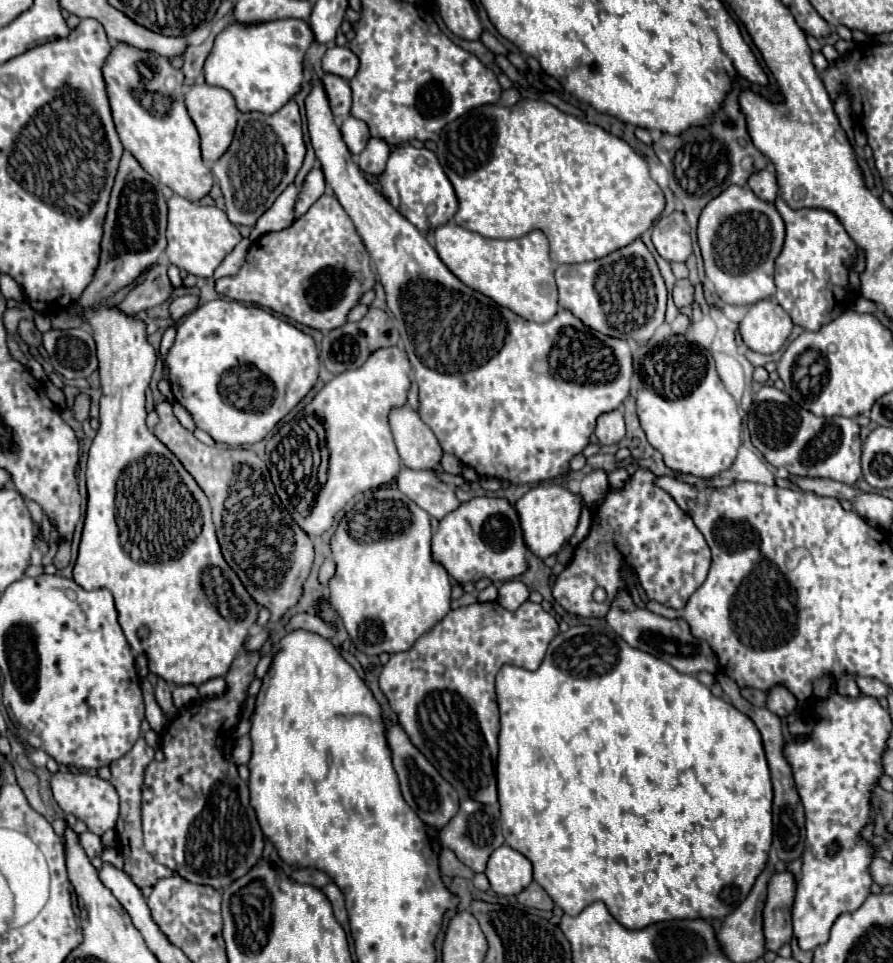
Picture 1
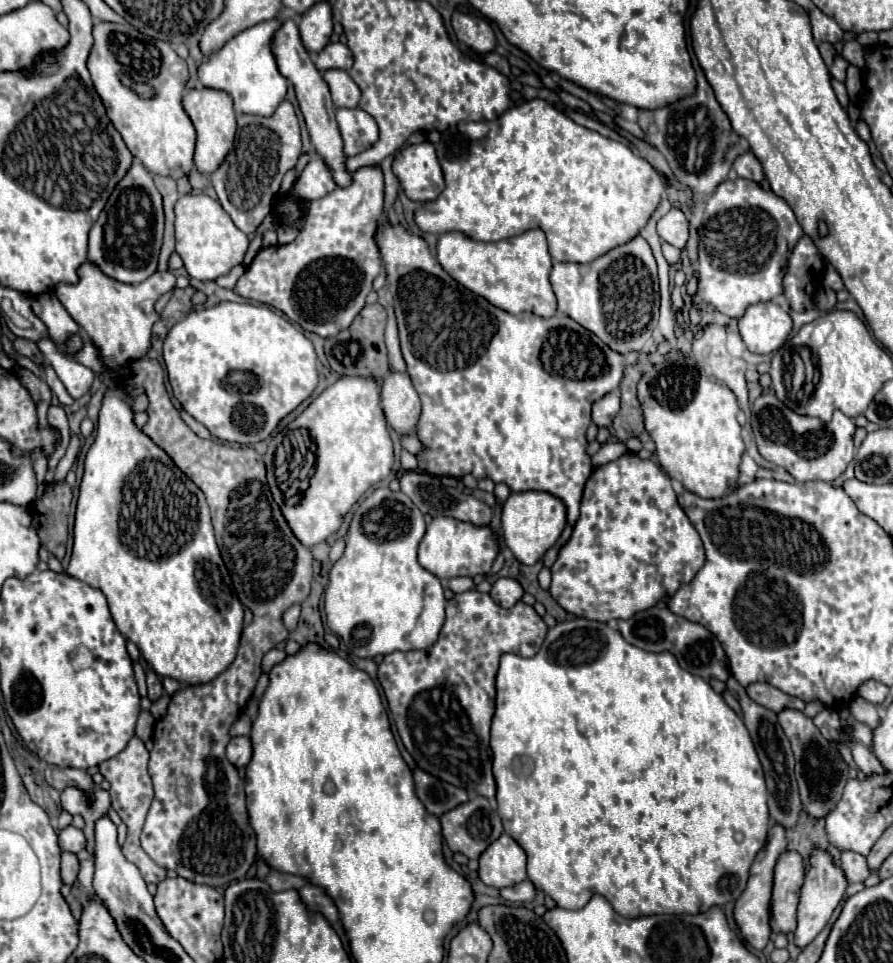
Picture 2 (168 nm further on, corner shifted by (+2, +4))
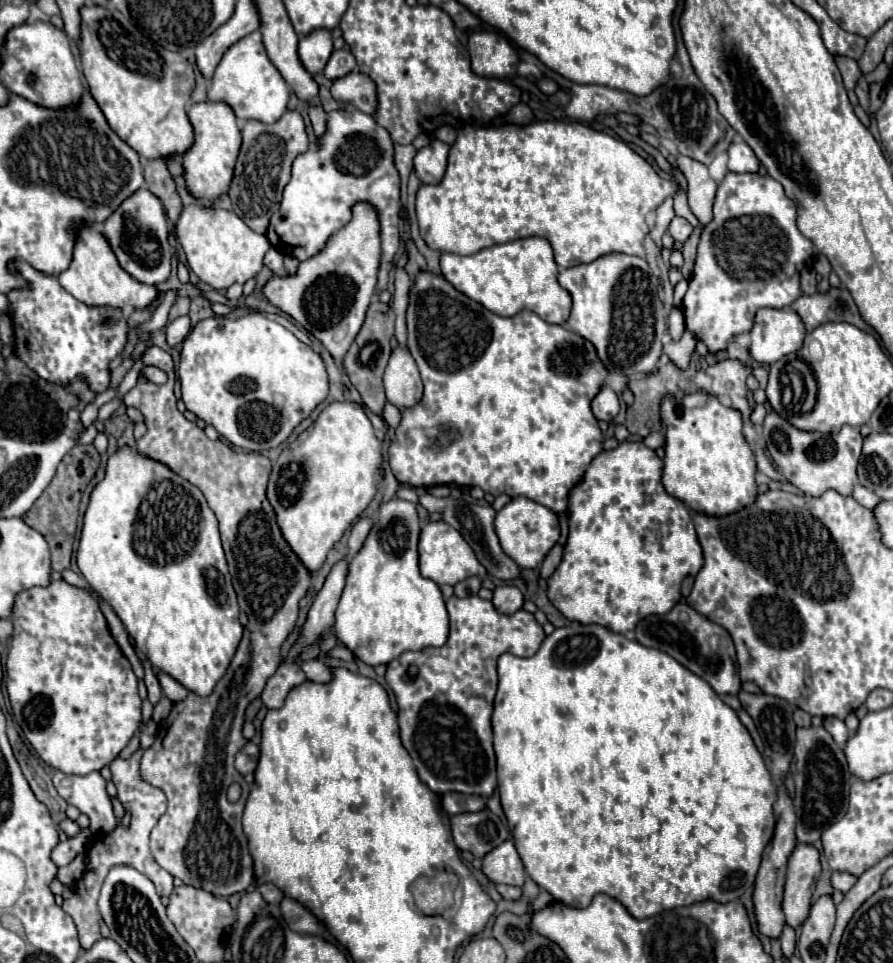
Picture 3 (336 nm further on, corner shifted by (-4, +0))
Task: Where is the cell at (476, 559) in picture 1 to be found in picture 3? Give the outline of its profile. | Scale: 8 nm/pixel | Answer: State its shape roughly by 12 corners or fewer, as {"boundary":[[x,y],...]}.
{"boundary":[[443,520],[419,534],[419,568],[437,584],[485,576],[463,536]]}

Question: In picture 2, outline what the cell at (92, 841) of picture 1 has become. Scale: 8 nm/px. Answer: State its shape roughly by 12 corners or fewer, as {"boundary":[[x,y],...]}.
{"boundary":[[67,826],[59,830],[59,846],[67,852],[81,852],[85,834]]}

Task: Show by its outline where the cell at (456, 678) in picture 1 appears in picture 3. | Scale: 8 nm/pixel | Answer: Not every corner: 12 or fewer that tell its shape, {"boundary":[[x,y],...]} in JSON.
{"boundary":[[449,598],[441,648],[385,680],[401,742],[439,794],[495,790],[497,658],[533,614]]}

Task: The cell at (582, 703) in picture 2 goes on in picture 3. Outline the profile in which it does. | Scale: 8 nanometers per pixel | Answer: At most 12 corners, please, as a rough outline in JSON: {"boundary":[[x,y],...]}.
{"boundary":[[501,654],[527,874],[633,918],[753,886],[777,788],[669,654]]}

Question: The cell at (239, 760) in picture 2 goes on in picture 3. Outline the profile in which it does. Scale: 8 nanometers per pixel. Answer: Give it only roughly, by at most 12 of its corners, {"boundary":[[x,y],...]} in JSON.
{"boundary":[[249,742],[235,758],[235,768],[249,774],[257,768],[259,746]]}

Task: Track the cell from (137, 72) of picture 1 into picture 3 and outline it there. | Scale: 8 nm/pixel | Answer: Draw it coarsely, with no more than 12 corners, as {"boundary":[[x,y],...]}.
{"boundary":[[111,4],[79,12],[81,70],[147,160],[193,144],[193,66]]}

